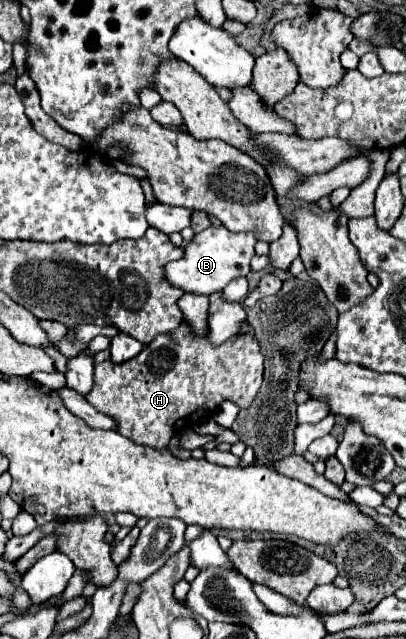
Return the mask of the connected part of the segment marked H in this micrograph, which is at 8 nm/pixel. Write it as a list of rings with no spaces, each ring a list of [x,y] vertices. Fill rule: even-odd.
[[[183,323],[173,335],[159,335],[155,341],[143,347],[143,351],[125,363],[103,361],[95,365],[95,383],[87,393],[87,401],[103,415],[115,421],[115,431],[127,439],[133,439],[137,445],[147,445],[153,449],[165,449],[175,433],[187,427],[191,421],[211,415],[225,399],[235,401],[239,407],[251,405],[255,393],[263,381],[263,355],[253,333],[235,335],[231,341],[225,341],[219,347],[209,345],[207,337],[193,337]]]

